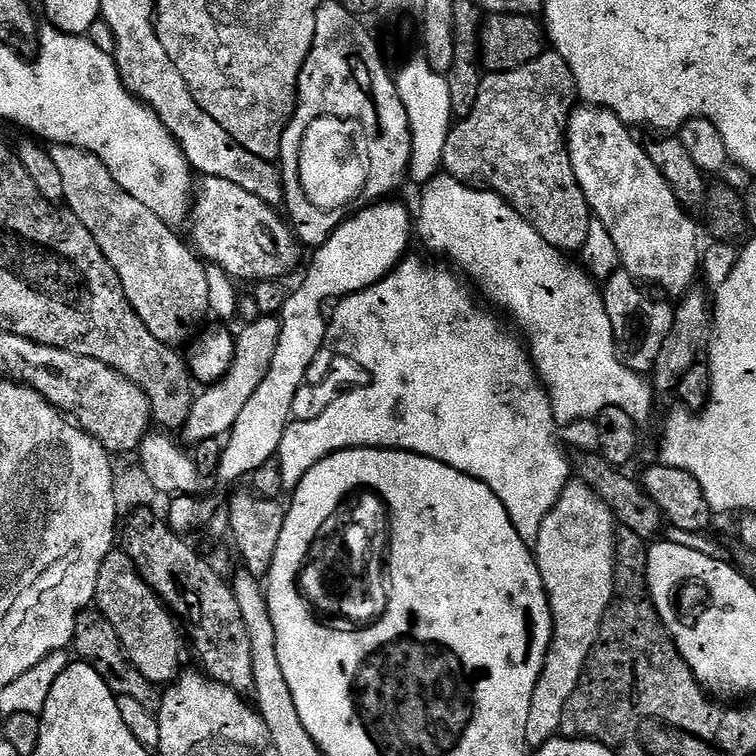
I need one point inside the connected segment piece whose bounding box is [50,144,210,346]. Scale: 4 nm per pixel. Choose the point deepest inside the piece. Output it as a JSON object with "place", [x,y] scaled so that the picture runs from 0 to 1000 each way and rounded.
{"place":[220,374]}

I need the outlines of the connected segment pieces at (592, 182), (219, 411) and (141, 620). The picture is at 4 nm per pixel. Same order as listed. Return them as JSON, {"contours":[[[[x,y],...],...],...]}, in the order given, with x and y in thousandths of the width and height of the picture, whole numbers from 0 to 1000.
{"contours":[[[[763,140],[751,157],[751,202],[759,220],[759,235],[765,235],[765,246],[770,246],[770,257],[775,262],[784,287],[792,300],[804,306],[812,320],[815,337],[824,358],[831,360],[848,377],[864,376],[874,381],[889,394],[898,394],[917,380],[923,370],[929,354],[929,321],[926,307],[914,291],[911,276],[905,275],[892,262],[892,251],[886,251],[886,241],[872,228],[857,208],[856,194],[836,181],[837,171],[820,160],[804,143],[787,140]]],[[[349,415],[343,421],[345,423],[325,430],[319,437],[317,444],[315,439],[311,446],[312,467],[306,492],[295,503],[271,512],[270,520],[266,517],[261,522],[251,542],[251,553],[246,553],[241,567],[245,589],[258,590],[270,581],[291,582],[300,578],[310,558],[315,558],[315,548],[320,548],[325,532],[331,532],[336,516],[341,516],[341,511],[347,511],[347,500],[352,500],[352,489],[357,489],[357,479],[362,474],[365,444],[370,440],[370,426],[360,415]]],[[[149,728],[140,733],[135,754],[130,754],[130,780],[124,799],[143,819],[146,828],[151,828],[151,839],[156,839],[169,874],[185,888],[188,897],[208,907],[221,907],[231,901],[241,888],[239,837],[235,835],[234,821],[217,803],[217,795],[185,763],[185,755],[180,753],[168,730]]]]}

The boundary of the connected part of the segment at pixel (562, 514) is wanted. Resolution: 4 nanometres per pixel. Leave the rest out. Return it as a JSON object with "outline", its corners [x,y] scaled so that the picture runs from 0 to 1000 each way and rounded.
{"outline":[[[753,638],[746,644],[746,652],[741,655],[741,661],[728,675],[728,680],[722,680],[722,685],[717,690],[717,701],[712,701],[712,712],[706,721],[706,734],[709,737],[709,747],[717,759],[717,770],[720,779],[725,787],[725,800],[730,808],[730,852],[725,856],[725,868],[720,873],[720,885],[712,897],[712,907],[706,913],[706,923],[701,929],[701,944],[696,950],[696,981],[700,991],[708,992],[716,989],[724,979],[731,978],[741,968],[741,956],[743,955],[743,944],[749,939],[749,929],[754,929],[754,918],[759,918],[759,913],[767,901],[767,893],[772,889],[772,882],[778,874],[778,866],[783,862],[783,856],[788,853],[788,845],[794,837],[794,829],[799,821],[799,813],[804,811],[804,804],[812,792],[812,779],[816,776],[817,753],[815,750],[815,705],[817,702],[817,689],[810,681],[810,676],[802,669],[802,664],[796,664],[791,659],[791,653],[784,646],[778,646],[771,638]]]}

